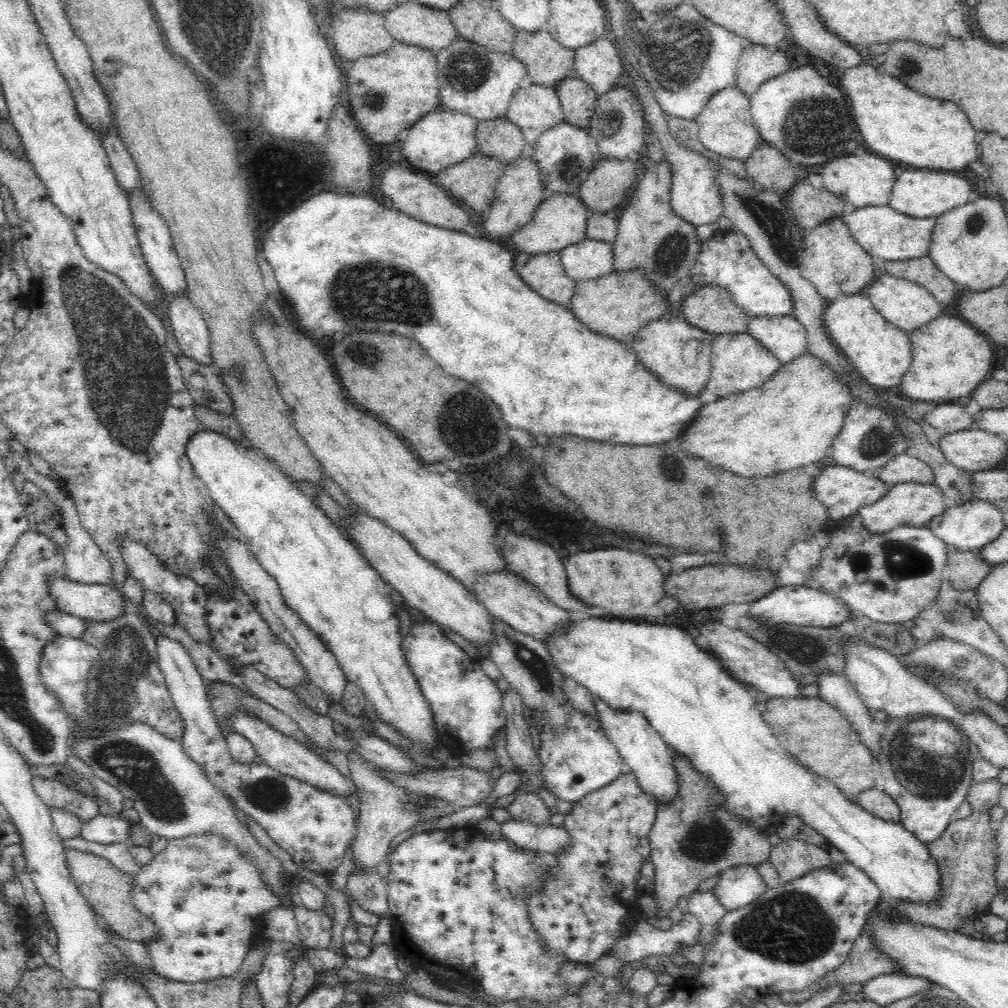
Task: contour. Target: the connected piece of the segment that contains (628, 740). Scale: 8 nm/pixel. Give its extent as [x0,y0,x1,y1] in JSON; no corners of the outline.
[594,698,679,806]

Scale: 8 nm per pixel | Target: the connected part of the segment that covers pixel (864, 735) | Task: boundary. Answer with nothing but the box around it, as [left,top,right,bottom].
[816,672,880,759]

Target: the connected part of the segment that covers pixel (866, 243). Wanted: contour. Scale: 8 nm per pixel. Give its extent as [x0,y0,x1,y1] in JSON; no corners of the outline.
[840,206,935,261]

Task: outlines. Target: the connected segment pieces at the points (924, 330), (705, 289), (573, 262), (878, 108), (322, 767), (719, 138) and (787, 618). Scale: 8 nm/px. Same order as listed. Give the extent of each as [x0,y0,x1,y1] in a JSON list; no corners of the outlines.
[[902,314,992,402],[680,284,751,336],[560,238,613,280],[838,61,980,172],[229,711,358,797],[695,86,765,161],[747,585,853,628]]

